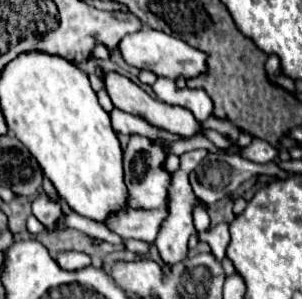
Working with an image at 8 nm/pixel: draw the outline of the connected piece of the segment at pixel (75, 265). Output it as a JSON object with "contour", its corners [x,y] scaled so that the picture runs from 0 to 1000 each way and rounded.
{"contour":[[[195,843],[182,876],[209,896],[209,903],[268,903],[288,896],[301,883],[301,863],[275,843]]]}

